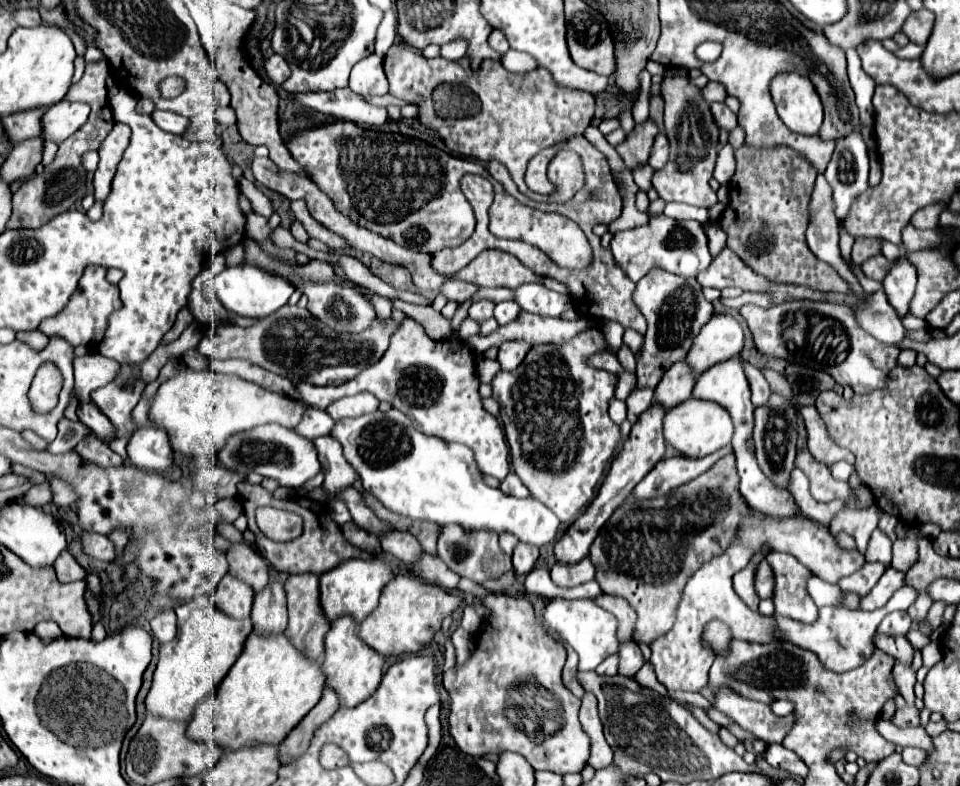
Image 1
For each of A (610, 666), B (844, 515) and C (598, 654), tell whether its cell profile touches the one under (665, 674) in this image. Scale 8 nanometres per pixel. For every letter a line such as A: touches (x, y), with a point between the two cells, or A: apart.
A: apart
B: touches (830, 533)
C: apart

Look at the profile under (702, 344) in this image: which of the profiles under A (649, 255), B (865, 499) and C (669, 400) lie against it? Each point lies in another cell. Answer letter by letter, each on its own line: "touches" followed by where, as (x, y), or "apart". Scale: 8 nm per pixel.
A: apart
B: apart
C: touches (691, 367)

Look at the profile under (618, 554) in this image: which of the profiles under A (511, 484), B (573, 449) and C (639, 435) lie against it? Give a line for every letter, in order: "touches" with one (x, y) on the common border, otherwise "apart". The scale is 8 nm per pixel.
A: apart
B: apart
C: touches (602, 526)

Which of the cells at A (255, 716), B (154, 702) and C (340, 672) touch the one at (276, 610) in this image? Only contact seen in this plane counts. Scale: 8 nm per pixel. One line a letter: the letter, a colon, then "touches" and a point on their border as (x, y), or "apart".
A: touches (267, 633)
B: touches (252, 624)
C: apart

